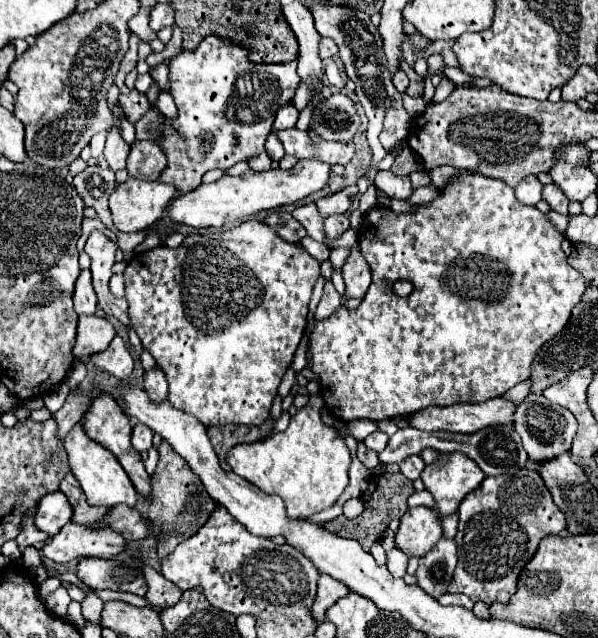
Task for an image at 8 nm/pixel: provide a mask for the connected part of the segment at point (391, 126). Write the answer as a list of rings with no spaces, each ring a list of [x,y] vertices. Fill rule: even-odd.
[[[397,94],[395,100],[393,100],[393,104],[391,104],[391,108],[389,108],[389,112],[385,114],[383,132],[379,136],[383,148],[391,150],[399,140],[403,140],[409,134],[409,126],[411,126],[411,116],[403,108],[401,94]]]

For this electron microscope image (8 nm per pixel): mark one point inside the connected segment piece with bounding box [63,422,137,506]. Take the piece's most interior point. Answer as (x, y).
(103, 480)

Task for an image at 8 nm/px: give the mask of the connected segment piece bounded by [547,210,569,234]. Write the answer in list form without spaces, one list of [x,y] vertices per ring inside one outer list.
[[[549,210],[547,216],[549,216],[549,222],[553,224],[553,228],[557,228],[557,232],[565,234],[565,224],[569,222],[569,218],[565,214],[559,214],[559,212],[553,212],[553,210]]]

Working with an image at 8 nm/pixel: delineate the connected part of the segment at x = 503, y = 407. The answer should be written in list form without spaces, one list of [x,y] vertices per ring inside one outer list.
[[[491,398],[481,404],[455,404],[455,406],[431,406],[409,418],[409,424],[417,430],[435,432],[461,432],[471,434],[487,426],[511,424],[517,406],[507,398]]]

